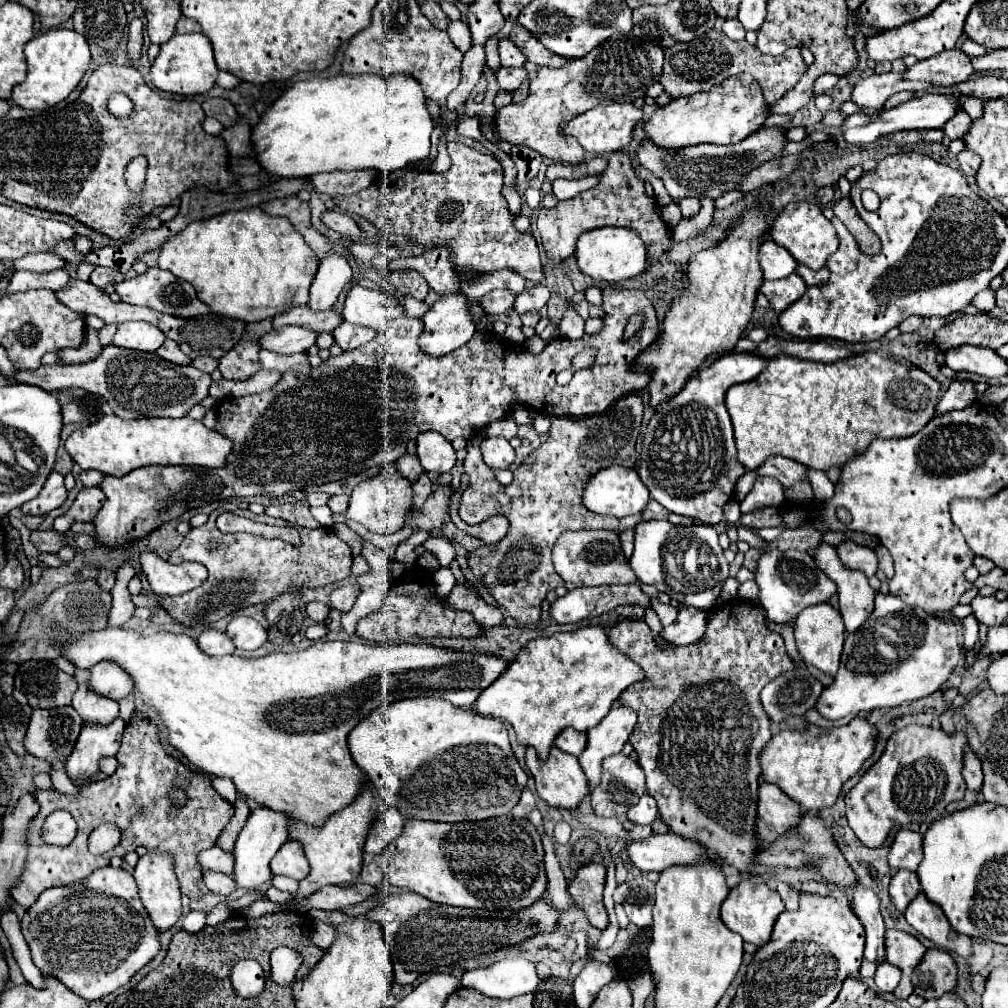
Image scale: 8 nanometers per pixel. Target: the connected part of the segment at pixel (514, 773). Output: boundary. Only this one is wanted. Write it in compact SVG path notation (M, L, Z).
M413 697L377 707L349 733L347 743L355 763L363 769L373 783L375 795L381 799L377 801L379 809L395 807L405 819L461 823L505 815L515 807L527 785L527 773L513 755L503 721L459 709L439 697Z

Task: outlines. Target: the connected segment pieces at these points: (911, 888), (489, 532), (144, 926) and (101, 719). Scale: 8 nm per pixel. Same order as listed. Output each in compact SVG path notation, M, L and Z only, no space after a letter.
M897 871L895 877L891 879L891 885L889 885L889 897L891 897L891 903L899 909L899 911L905 911L907 903L911 903L911 899L917 895L919 891L919 879L915 873L911 871Z
M453 492L449 500L451 519L459 529L465 531L465 533L471 535L471 537L481 539L481 541L487 543L487 545L497 543L497 541L501 541L501 539L507 535L509 523L507 523L507 519L503 519L501 515L495 515L495 517L491 517L491 519L479 523L479 525L468 525L462 521L458 512L460 499L460 494Z
M111 865L95 869L89 877L73 885L45 889L25 911L21 929L31 949L35 967L43 975L59 979L69 991L85 1001L103 999L105 995L127 985L129 979L159 953L159 935L151 927L151 919L141 905L133 875L125 869L113 869Z
M77 669L75 671L75 679L77 679L77 691L73 695L73 703L71 707L75 707L75 711L87 721L95 721L95 723L111 723L111 719L117 717L119 713L119 703L115 699L109 699L105 695L99 695L95 691L89 689L89 669Z

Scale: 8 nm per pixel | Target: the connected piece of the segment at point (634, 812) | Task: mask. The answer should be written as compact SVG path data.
M645 795L637 805L633 805L627 813L625 819L629 819L631 823L639 823L639 825L651 825L657 819L657 807L655 807L655 799L651 799L649 795Z

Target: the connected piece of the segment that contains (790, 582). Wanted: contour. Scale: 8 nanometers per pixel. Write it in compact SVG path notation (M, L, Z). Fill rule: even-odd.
M765 549L757 557L755 583L759 587L759 603L767 609L769 621L795 621L799 611L809 605L825 603L837 593L835 581L831 581L817 565L811 553L791 549L787 553L779 549Z

